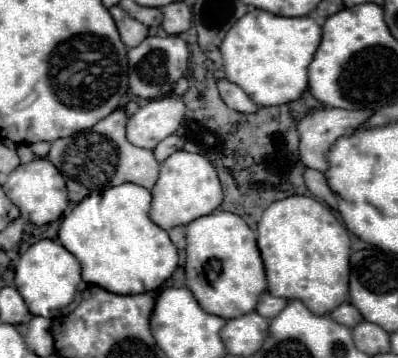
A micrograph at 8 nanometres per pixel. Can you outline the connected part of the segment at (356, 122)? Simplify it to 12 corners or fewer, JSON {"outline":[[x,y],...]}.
{"outline":[[311,109],[297,121],[301,161],[327,171],[327,149],[371,111]]}

